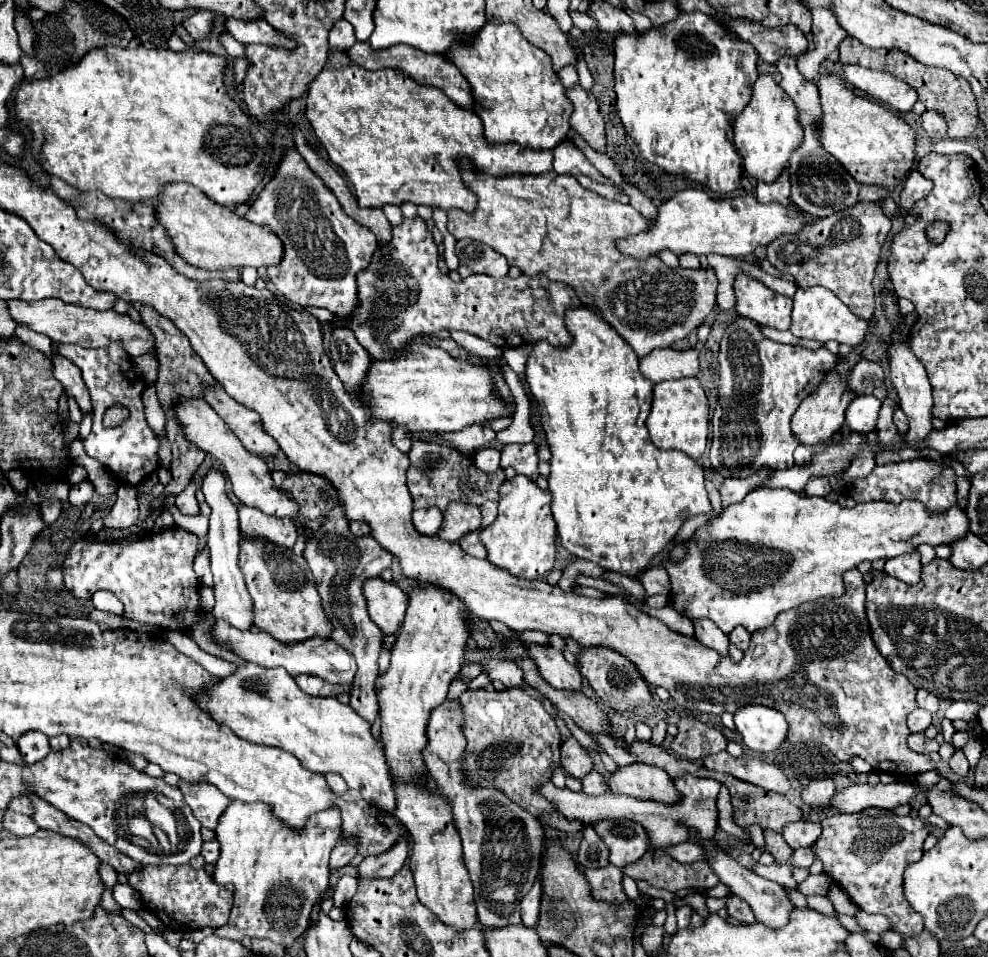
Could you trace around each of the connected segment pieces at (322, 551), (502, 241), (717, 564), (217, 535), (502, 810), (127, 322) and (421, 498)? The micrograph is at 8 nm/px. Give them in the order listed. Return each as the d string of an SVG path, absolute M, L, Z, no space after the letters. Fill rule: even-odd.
M333 508L325 516L323 526L305 544L303 558L307 560L307 564L309 564L309 568L313 572L313 578L315 578L315 584L317 584L325 614L333 624L331 638L339 646L343 646L347 652L351 652L355 662L357 662L357 674L355 674L355 680L353 680L349 706L363 720L373 724L375 718L379 716L379 706L377 706L373 682L375 682L375 678L379 674L377 658L379 658L383 634L371 622L371 618L369 618L369 614L365 610L365 598L361 594L361 586L363 586L363 582L367 578L377 578L385 568L389 568L391 562L393 562L393 556L389 552L381 550L373 536L355 538L349 532L349 522L345 522L345 516L341 514L341 508Z
M467 160L461 162L461 170L467 186L477 194L479 206L473 216L451 210L447 214L447 226L451 234L457 240L467 236L475 242L491 246L507 258L509 266L517 266L523 274L533 276L537 272L543 272L553 280L567 282L569 286L573 286L583 306L595 306L601 310L603 320L611 324L621 338L625 338L625 342L635 350L639 358L647 356L655 348L669 348L675 340L683 340L713 312L717 304L715 284L719 284L715 282L715 268L669 268L659 260L657 254L649 256L647 260L633 260L631 256L625 256L617 250L617 240L645 232L649 228L649 220L643 218L633 206L607 200L597 192L583 188L571 174L545 172L537 176L513 174L497 178L489 174L475 174Z
M761 486L745 496L745 500L725 508L719 518L695 530L687 544L687 556L681 562L669 562L665 566L671 578L671 606L683 616L711 618L725 634L729 634L737 624L745 626L749 632L767 628L773 624L781 610L801 606L803 602L813 602L823 596L843 594L843 572L857 568L863 560L891 558L905 552L913 552L919 544L953 544L963 538L969 530L969 520L965 512L953 506L949 512L937 516L929 514L921 502L867 502L853 508L843 508L837 502L827 502L825 498L799 494L785 488ZM719 532L743 532L743 542L735 538L721 538Z
M209 470L203 478L201 492L205 494L205 502L211 508L209 516L209 558L211 558L211 572L215 578L215 608L213 616L215 618L225 618L231 626L239 630L249 630L253 628L253 606L249 602L249 594L245 590L245 582L241 578L241 570L237 566L237 554L239 554L239 518L237 518L237 506L231 502L227 488L225 488L225 478L219 470Z
M447 700L433 710L427 726L429 744L425 748L425 762L437 788L451 800L455 824L461 834L465 866L475 886L475 906L483 928L521 924L519 902L531 890L539 870L541 856L545 850L545 828L543 824L521 810L515 802L505 798L497 790L467 790L457 774L457 762L461 750L465 750L465 736L461 734L461 706L459 700Z
M45 298L37 302L21 302L21 300L9 300L7 302L9 312L19 324L27 324L31 330L41 332L49 336L53 342L65 344L73 342L85 348L99 348L111 342L121 342L123 350L129 356L143 356L155 350L155 336L143 322L133 322L127 314L119 314L115 310L93 310L83 308L75 304L61 302L57 298Z
M413 440L409 460L411 466L407 470L407 486L413 496L415 510L437 506L441 512L445 512L451 502L481 506L485 500L499 500L499 486L505 482L503 470L497 470L493 474L483 474L471 458L461 456L451 446Z

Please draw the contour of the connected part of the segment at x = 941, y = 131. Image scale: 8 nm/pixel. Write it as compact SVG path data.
M925 110L921 114L921 126L930 137L947 138L947 122L937 110Z

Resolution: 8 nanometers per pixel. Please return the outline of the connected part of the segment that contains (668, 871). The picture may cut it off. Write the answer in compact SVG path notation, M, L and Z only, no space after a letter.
M659 848L649 850L639 862L627 866L623 872L633 880L647 880L651 886L669 892L683 888L713 888L719 882L705 862L681 864Z

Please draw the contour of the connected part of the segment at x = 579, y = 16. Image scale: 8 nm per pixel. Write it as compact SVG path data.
M571 12L569 16L571 16L573 24L575 24L577 28L581 28L583 32L587 32L587 30L595 30L595 28L597 28L597 24L595 24L587 14L583 14L583 12Z

